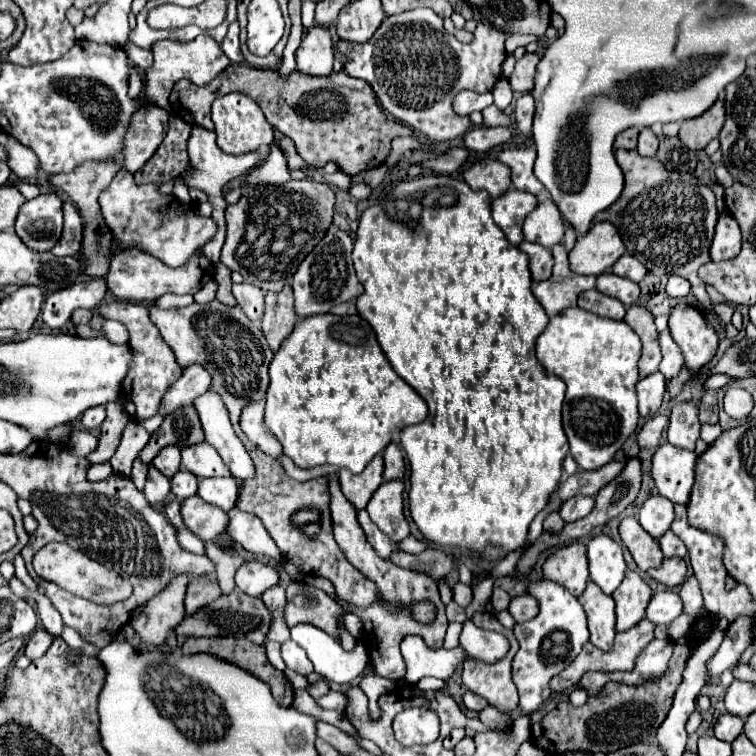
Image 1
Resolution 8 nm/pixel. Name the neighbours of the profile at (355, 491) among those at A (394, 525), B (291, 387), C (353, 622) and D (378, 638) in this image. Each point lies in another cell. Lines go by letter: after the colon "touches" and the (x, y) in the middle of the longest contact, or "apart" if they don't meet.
A: touches (373, 493)
B: touches (363, 469)
C: apart
D: touches (344, 494)

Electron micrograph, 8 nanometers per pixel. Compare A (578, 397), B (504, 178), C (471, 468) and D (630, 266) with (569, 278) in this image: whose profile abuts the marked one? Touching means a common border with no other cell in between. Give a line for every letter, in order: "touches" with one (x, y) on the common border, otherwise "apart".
A: touches (564, 309)
B: apart
C: touches (538, 302)
D: apart

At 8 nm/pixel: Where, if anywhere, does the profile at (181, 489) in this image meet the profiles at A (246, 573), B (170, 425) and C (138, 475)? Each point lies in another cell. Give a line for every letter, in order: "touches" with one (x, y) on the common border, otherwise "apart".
A: apart
B: apart
C: apart

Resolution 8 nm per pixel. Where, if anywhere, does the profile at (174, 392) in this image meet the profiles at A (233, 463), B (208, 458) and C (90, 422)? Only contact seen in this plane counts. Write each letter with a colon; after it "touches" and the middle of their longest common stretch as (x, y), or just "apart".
A: touches (199, 395)
B: apart
C: apart

